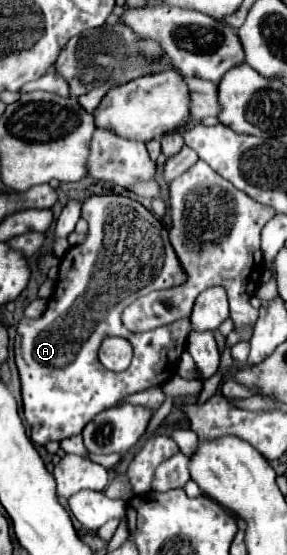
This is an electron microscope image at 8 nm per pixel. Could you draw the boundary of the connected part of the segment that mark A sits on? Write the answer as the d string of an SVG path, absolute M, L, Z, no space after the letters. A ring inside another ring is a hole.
M122 195L90 197L82 203L82 217L88 221L88 237L84 243L72 247L60 263L60 283L48 301L48 309L38 319L22 319L18 325L18 337L22 345L22 357L26 369L20 371L22 381L23 418L34 443L46 445L48 441L62 441L66 437L82 433L84 425L94 419L102 409L116 405L130 393L144 391L154 385L166 383L174 375L174 361L186 349L190 335L190 321L174 321L144 333L132 333L122 325L122 311L138 297L154 291L168 289L186 279L178 257L168 241L168 231L154 215L140 203ZM108 335L118 335L134 341L134 359L122 373L114 373L102 367L98 361L100 341Z

